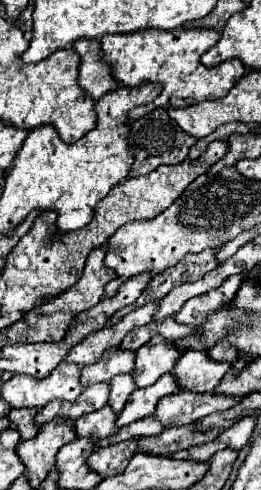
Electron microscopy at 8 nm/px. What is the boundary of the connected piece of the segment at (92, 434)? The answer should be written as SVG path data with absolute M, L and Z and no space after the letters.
M104 406L102 410L78 418L78 422L74 422L74 432L78 438L90 438L92 442L98 444L102 438L108 438L118 430L114 422L116 422L116 414L110 410L110 406Z

